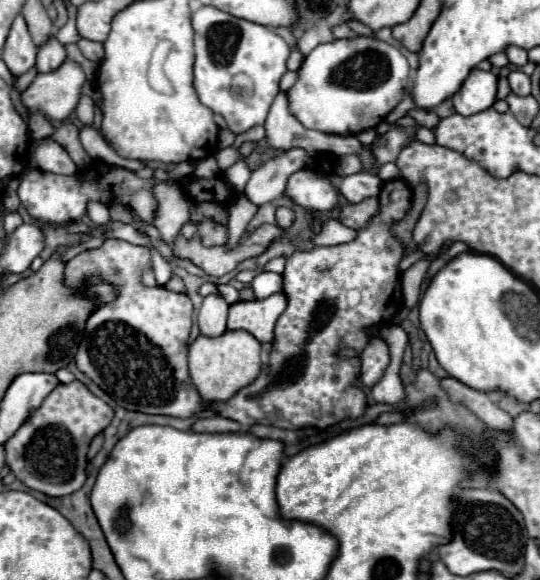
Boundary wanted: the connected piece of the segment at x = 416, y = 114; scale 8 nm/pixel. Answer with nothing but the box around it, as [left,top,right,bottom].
[409,108,439,130]

